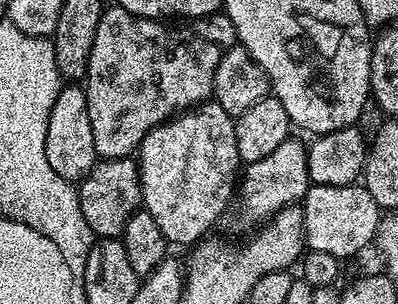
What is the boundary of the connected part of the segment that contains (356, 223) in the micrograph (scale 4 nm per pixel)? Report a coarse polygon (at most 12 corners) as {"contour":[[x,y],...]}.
{"contour":[[311,184],[306,247],[355,256],[381,227],[365,186]]}

